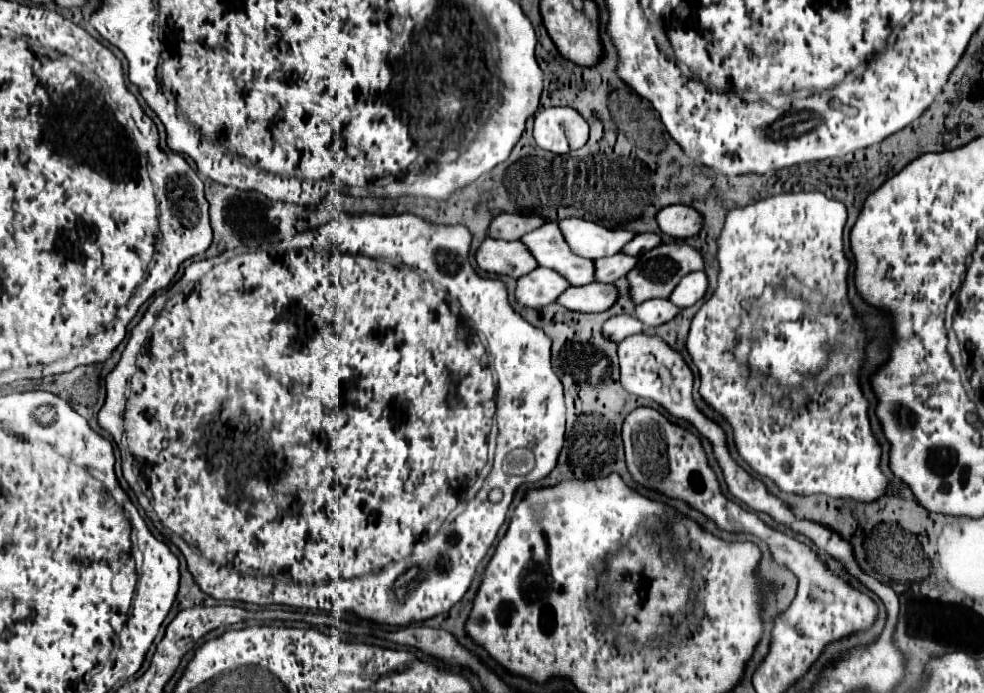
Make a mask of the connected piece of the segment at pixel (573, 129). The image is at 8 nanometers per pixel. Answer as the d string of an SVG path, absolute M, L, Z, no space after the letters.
M547 108L535 116L533 136L543 150L567 154L585 146L589 124L573 108Z

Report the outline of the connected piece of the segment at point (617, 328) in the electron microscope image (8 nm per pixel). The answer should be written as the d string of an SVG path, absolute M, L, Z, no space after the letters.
M629 314L613 316L613 318L609 318L609 320L605 322L605 326L603 326L605 336L609 336L609 338L615 340L615 342L621 342L623 338L627 338L627 336L631 336L631 334L639 334L639 332L643 332L643 330L645 330L643 322L637 320L637 318L633 318L633 316L629 316Z

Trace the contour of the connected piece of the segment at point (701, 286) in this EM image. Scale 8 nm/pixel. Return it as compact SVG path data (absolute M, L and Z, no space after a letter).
M693 272L693 274L687 274L679 286L673 290L673 294L669 296L669 300L679 306L679 308L687 308L687 306L693 306L697 300L701 300L707 292L707 278L705 278L705 272Z

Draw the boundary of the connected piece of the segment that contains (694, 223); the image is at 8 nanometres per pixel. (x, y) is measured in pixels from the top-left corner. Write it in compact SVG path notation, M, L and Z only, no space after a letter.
M675 204L657 214L659 228L673 238L691 238L701 232L701 214L691 206Z

